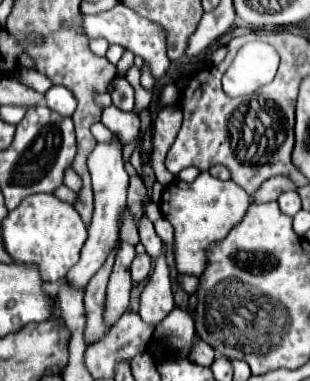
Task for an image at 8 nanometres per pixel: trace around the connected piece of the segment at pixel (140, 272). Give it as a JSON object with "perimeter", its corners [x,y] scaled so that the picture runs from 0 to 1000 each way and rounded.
{"perimeter":[[[435,669],[429,690],[423,690],[423,727],[429,738],[461,738],[487,711],[487,675],[468,669]]]}

